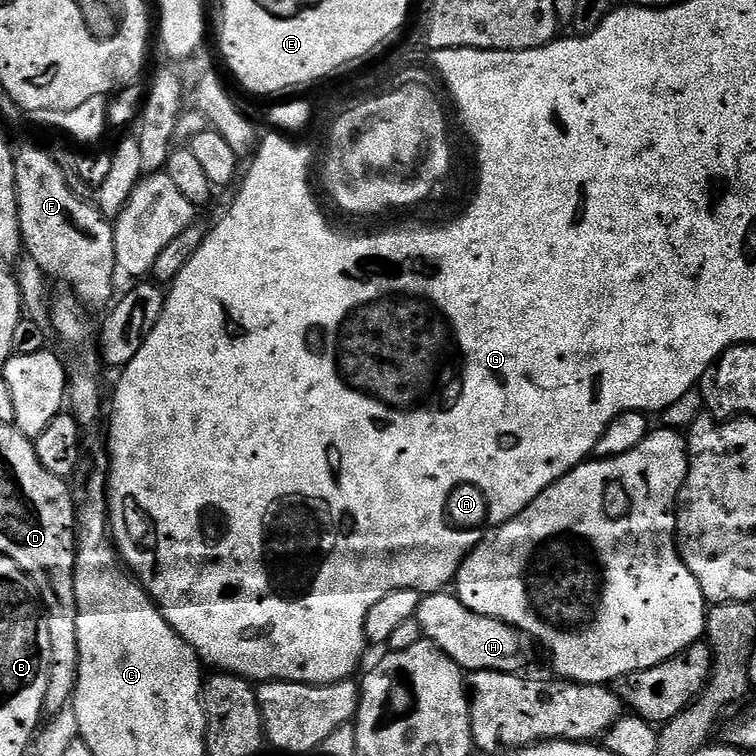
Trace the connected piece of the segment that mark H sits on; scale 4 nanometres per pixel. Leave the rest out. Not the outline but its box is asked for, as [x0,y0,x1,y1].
[415,590,534,673]

